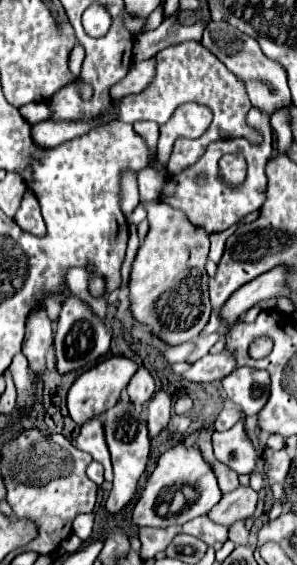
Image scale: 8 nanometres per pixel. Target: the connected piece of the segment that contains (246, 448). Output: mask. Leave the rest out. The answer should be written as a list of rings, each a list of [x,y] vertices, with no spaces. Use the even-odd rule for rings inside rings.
[[[243,421],[233,425],[229,431],[213,433],[215,457],[229,465],[237,473],[251,473],[257,463],[257,449],[245,433]]]

